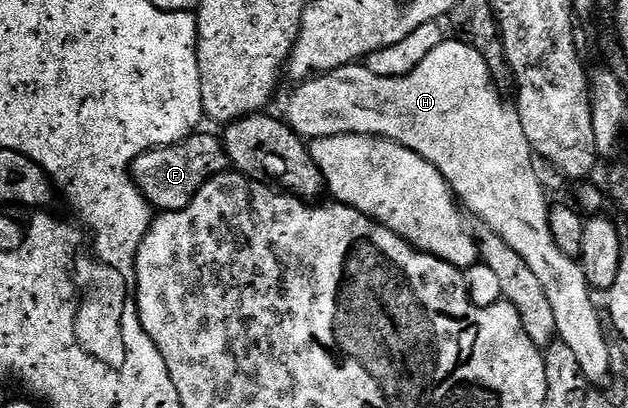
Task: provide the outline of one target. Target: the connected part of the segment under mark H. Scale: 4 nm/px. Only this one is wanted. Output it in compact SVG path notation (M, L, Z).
M445 40L441 44L437 44L437 48L433 48L433 52L429 52L429 56L425 56L425 60L421 60L421 64L417 64L417 68L413 68L413 72L409 72L400 78L386 78L385 76L377 76L373 72L367 70L366 65L352 64L342 66L340 70L334 70L328 74L321 74L307 81L298 83L294 87L295 91L291 94L291 99L287 102L287 114L285 113L285 121L287 125L292 126L299 135L305 140L314 140L324 138L325 136L337 136L338 134L371 134L375 138L388 138L397 144L401 144L405 148L409 148L413 152L417 152L417 156L421 156L425 160L429 160L437 168L437 172L441 172L451 189L455 191L455 197L468 211L472 210L477 214L488 226L487 228L494 234L501 236L503 240L519 256L525 260L525 264L529 264L529 268L537 276L537 281L541 284L541 288L545 288L545 296L549 299L549 304L553 307L553 320L557 320L557 328L555 329L558 341L569 344L570 350L577 355L577 361L581 364L581 368L585 371L588 383L603 384L607 377L611 374L611 346L607 343L607 338L603 335L603 322L601 310L595 307L595 302L591 299L593 295L592 287L587 285L587 277L583 271L582 265L576 259L570 258L565 252L557 246L553 232L550 231L550 209L549 194L543 189L538 182L536 173L533 172L531 155L533 153L529 140L525 136L525 128L521 128L521 116L518 109L514 105L511 106L505 99L499 95L499 90L495 87L495 82L491 79L491 66L488 55L482 54L477 48L473 48L467 42L462 40Z

